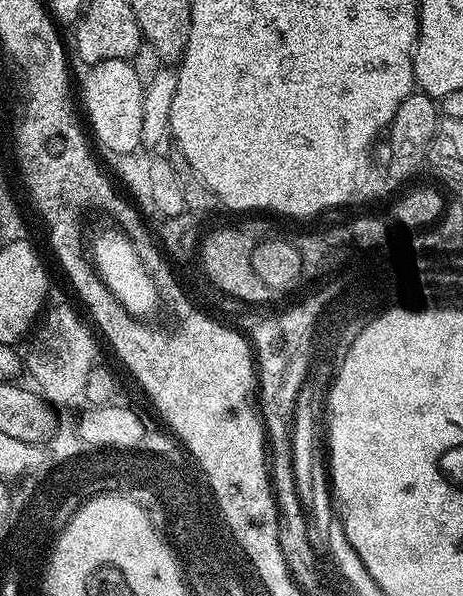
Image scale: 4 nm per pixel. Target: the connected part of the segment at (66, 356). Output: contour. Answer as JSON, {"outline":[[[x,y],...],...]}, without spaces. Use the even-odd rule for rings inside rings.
{"outline":[[[69,304],[58,306],[40,319],[31,334],[33,343],[29,346],[29,355],[26,353],[23,358],[27,374],[29,370],[30,376],[37,381],[36,389],[46,402],[57,408],[69,406],[72,402],[80,403],[84,399],[87,376],[98,361],[97,342],[92,332],[85,327],[84,320],[72,308]]]}

